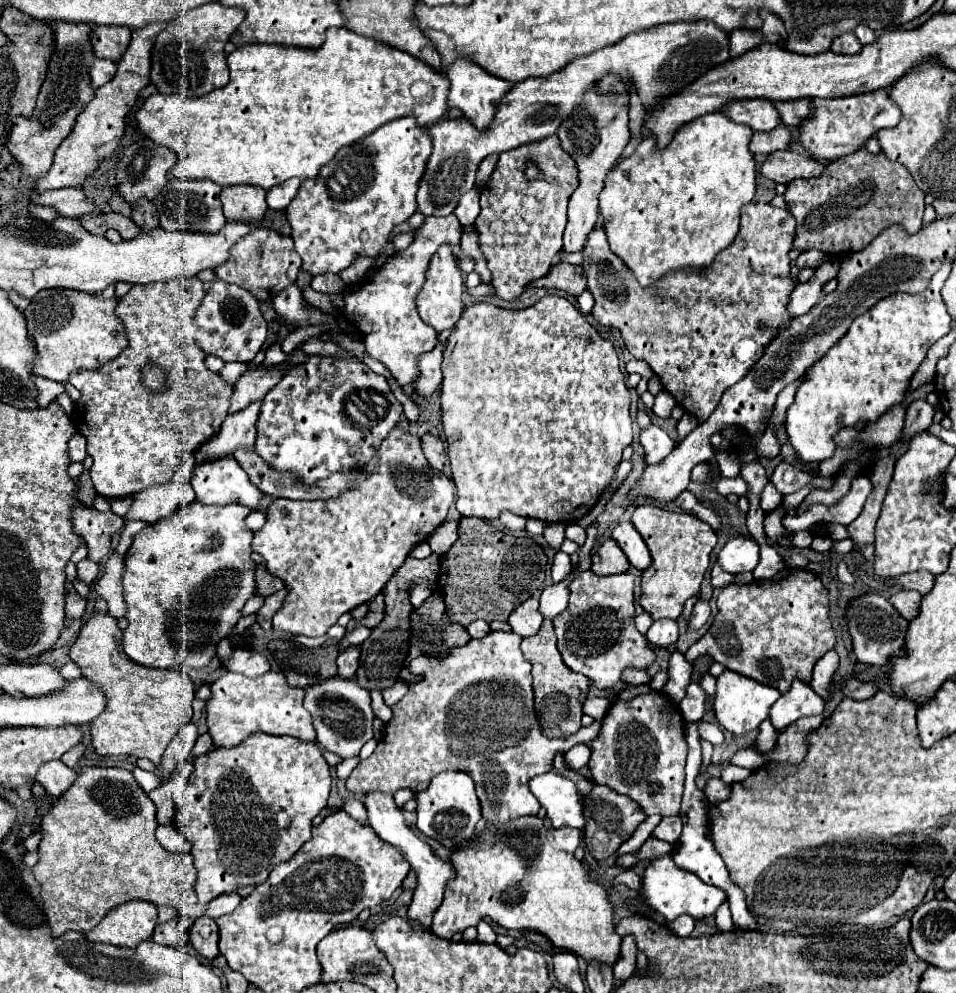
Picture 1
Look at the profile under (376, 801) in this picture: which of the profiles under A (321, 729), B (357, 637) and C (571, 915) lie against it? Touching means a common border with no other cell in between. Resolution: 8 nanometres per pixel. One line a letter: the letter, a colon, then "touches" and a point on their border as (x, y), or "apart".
A: apart
B: apart
C: touches (445, 890)

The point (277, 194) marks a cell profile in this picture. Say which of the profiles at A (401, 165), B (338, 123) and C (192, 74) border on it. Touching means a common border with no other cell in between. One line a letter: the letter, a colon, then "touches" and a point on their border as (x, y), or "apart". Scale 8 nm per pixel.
A: touches (295, 195)
B: touches (283, 182)
C: apart

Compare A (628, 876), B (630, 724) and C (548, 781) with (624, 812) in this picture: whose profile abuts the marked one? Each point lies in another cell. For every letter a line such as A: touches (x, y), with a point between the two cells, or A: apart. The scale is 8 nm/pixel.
A: apart
B: touches (624, 795)
C: touches (582, 813)

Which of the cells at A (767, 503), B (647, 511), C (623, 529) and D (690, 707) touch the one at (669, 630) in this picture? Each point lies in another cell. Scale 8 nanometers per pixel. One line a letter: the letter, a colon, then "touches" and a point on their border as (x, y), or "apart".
A: apart
B: touches (664, 617)
C: apart
D: apart

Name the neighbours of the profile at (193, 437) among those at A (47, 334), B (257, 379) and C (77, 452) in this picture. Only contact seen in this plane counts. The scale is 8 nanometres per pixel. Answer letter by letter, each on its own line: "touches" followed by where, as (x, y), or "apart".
A: touches (112, 358)
B: touches (230, 399)
C: touches (85, 440)

